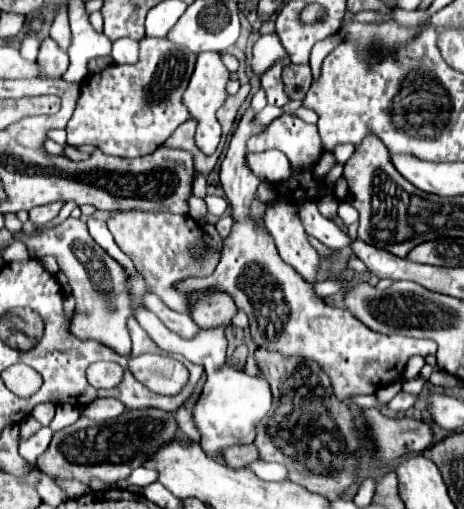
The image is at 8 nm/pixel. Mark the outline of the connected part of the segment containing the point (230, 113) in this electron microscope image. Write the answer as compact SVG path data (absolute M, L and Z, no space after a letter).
M244 84L239 88L239 92L235 96L227 96L227 102L217 110L217 120L219 124L223 126L223 142L227 138L227 134L231 132L231 126L235 122L235 116L237 116L237 110L239 106L243 104L243 100L247 98L247 94L250 93L250 84Z

